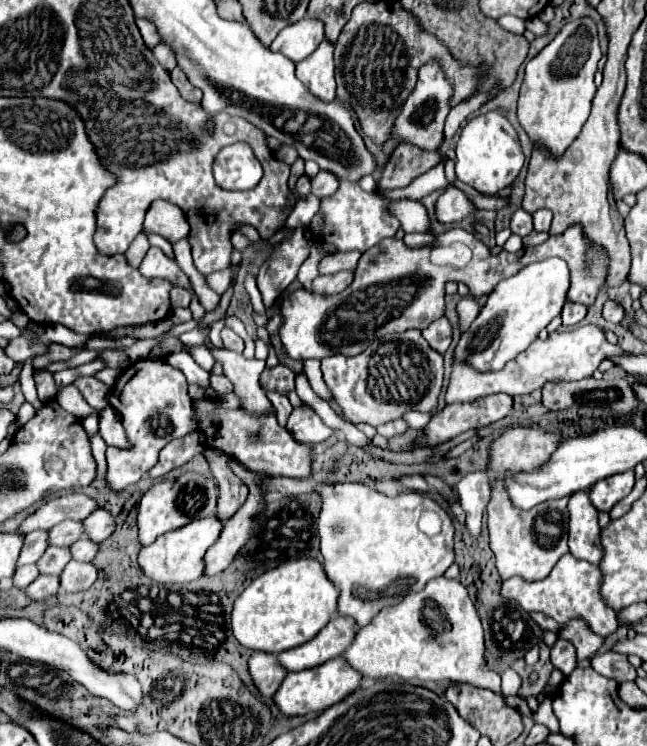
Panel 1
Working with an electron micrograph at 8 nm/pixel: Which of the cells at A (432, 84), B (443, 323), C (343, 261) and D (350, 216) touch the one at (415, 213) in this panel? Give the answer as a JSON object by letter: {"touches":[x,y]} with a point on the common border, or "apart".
{"A":"apart","B":"apart","C":"apart","D":{"touches":[393,214]}}

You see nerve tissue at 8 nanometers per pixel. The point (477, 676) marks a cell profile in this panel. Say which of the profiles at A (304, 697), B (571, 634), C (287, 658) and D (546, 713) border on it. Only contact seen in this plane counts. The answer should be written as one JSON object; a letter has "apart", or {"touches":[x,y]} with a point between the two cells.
{"A":{"touches":[352,667]},"B":"apart","C":{"touches":[350,643]},"D":"apart"}

